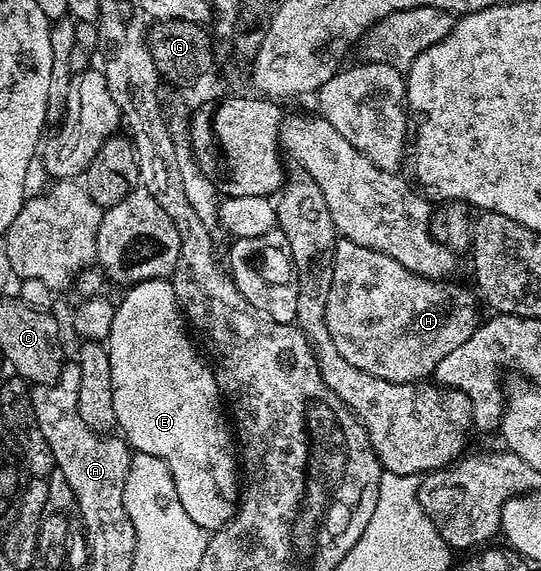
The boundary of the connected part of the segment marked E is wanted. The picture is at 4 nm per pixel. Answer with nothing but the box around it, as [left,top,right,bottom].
[106,279,238,530]

